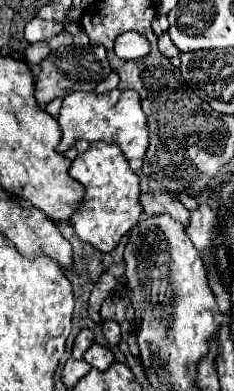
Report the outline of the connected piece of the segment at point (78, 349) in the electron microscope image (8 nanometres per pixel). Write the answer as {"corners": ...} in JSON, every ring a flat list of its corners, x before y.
{"corners":[[83,328,77,338,75,338,75,344,73,344,73,358,81,360,83,354,87,352,87,348,93,344,93,332,89,328]]}

